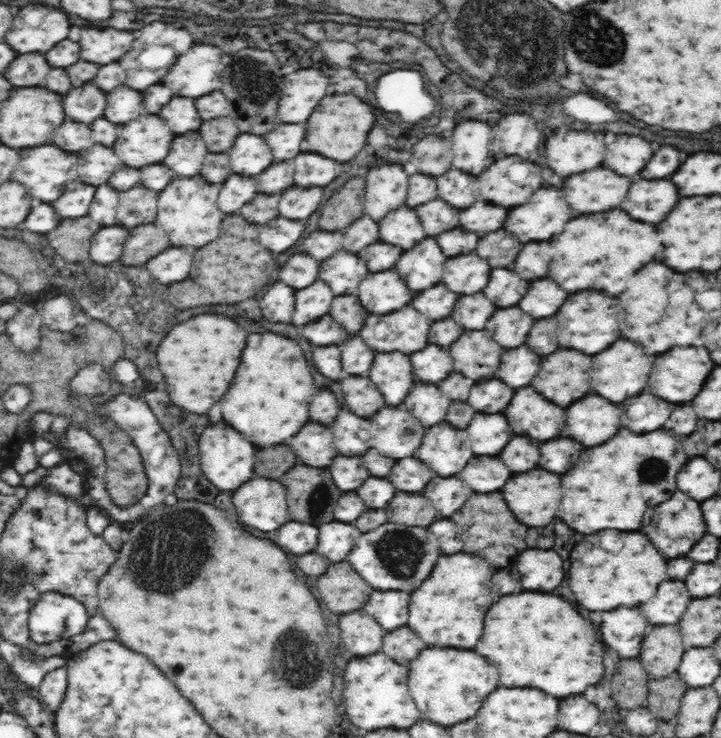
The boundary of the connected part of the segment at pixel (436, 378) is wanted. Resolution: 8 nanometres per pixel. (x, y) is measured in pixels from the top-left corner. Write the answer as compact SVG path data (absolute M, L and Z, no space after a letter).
M430 344L424 350L410 354L410 360L414 366L414 374L424 382L440 382L452 372L452 358L448 350L436 344Z

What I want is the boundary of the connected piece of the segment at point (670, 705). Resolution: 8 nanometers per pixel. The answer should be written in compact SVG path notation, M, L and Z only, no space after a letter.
M676 672L670 676L660 677L660 680L650 680L647 684L647 709L659 720L670 720L677 716L680 710L680 698L688 688Z

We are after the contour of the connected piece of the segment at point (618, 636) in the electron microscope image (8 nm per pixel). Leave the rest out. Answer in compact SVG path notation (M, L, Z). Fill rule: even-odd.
M616 608L612 612L602 612L602 638L624 658L640 654L646 630L648 622L638 608Z

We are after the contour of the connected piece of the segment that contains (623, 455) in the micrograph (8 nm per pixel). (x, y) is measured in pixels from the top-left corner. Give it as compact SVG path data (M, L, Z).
M620 430L614 438L602 446L588 448L576 466L562 476L562 504L558 516L574 530L592 534L594 530L638 530L642 526L644 512L660 502L666 502L676 490L676 474L688 462L678 436L672 430L654 430L650 434L632 434Z

